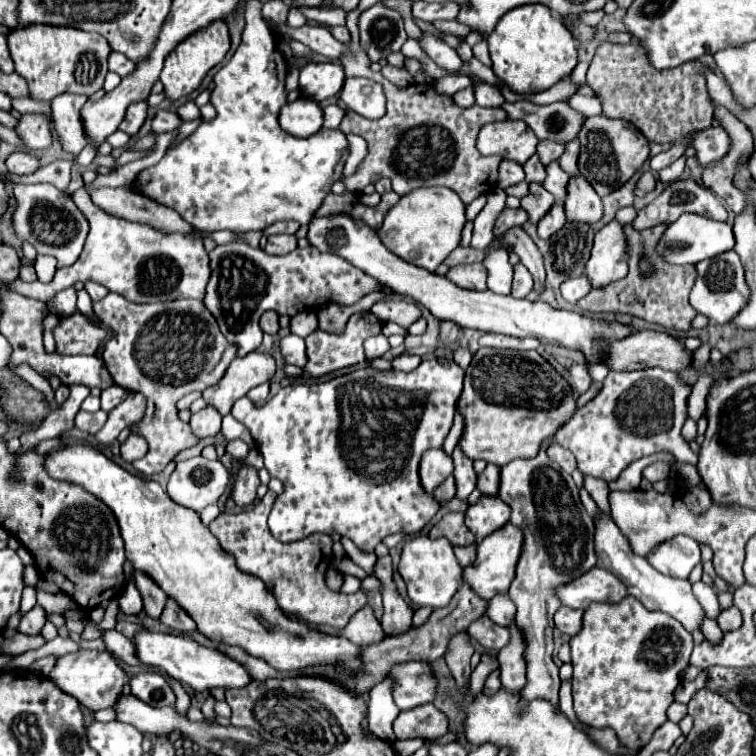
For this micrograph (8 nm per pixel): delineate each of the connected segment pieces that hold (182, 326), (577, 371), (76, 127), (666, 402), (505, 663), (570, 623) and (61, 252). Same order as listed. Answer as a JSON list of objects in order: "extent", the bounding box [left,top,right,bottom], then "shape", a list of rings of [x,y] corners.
[{"extent":[94,292,236,476],"shape":[[[110,292],[104,300],[94,304],[94,310],[112,334],[106,340],[102,360],[114,384],[142,392],[148,400],[142,420],[130,426],[130,434],[138,434],[148,442],[148,454],[132,462],[132,466],[146,476],[158,474],[178,452],[199,442],[189,423],[178,418],[178,400],[188,392],[216,384],[236,358],[236,350],[226,342],[206,306],[196,300],[134,304]]]},{"extent":[570,364,592,396],"shape":[[[586,364],[572,366],[570,372],[572,372],[572,382],[570,382],[570,386],[572,386],[574,394],[578,394],[578,396],[584,394],[584,392],[590,388],[590,384],[592,384],[592,380],[590,380],[590,376],[588,376],[588,370],[586,370]]]},{"extent":[52,94,88,156],"shape":[[[60,94],[52,102],[52,114],[56,122],[58,136],[62,138],[62,148],[74,156],[88,144],[80,120],[80,108],[84,106],[86,96],[78,94]]]},{"extent":[554,368,698,482],"shape":[[[648,368],[638,372],[610,372],[602,390],[556,432],[554,440],[576,456],[578,470],[612,482],[634,460],[668,450],[678,462],[696,464],[698,456],[680,436],[686,414],[686,398],[692,386],[678,372]]]},{"extent":[498,622,526,694],"shape":[[[514,622],[510,624],[510,630],[512,630],[512,642],[498,652],[498,664],[500,664],[502,688],[514,694],[520,692],[520,688],[526,684],[526,662],[524,662],[524,642],[520,632],[514,628]]]},{"extent":[554,606,582,636],"shape":[[[560,606],[560,610],[554,614],[554,624],[562,634],[574,636],[582,628],[582,614],[582,610]]]},{"extent":[12,182,88,268],"shape":[[[46,182],[16,184],[14,198],[16,198],[16,208],[12,212],[14,234],[20,240],[30,242],[38,254],[54,256],[58,260],[58,268],[72,266],[74,260],[78,260],[78,256],[82,254],[88,236],[88,220],[76,208],[72,198]]]}]

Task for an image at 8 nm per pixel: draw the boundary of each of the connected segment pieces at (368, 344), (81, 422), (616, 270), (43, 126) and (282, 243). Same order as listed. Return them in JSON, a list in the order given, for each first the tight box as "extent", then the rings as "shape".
[{"extent":[364,334,390,360],"shape":[[[384,334],[370,336],[370,338],[366,338],[366,342],[364,342],[364,350],[366,350],[366,358],[368,358],[368,360],[380,358],[380,356],[384,356],[384,354],[390,350],[388,338],[386,338]]]},{"extent":[76,410,108,434],"shape":[[[80,410],[80,412],[76,414],[76,428],[84,430],[84,432],[88,432],[88,434],[96,434],[96,432],[104,426],[106,416],[108,416],[108,414],[106,414],[104,410],[98,410],[98,412],[94,412],[94,414]]]},{"extent":[586,222,628,288],"shape":[[[608,222],[594,236],[592,256],[586,264],[586,278],[592,288],[604,288],[610,282],[622,280],[628,274],[626,266],[626,238],[622,234],[622,224]]]},{"extent":[16,114,52,150],"shape":[[[24,114],[16,126],[16,132],[22,136],[30,150],[46,150],[52,146],[48,120],[42,114]]]},{"extent":[266,234,296,254],"shape":[[[274,234],[268,236],[266,244],[266,254],[288,254],[296,250],[296,236],[294,234]]]}]

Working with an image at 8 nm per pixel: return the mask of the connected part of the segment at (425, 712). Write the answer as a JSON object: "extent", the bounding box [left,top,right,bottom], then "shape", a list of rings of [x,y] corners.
{"extent":[394,704,448,740],"shape":[[[424,704],[406,712],[400,712],[394,720],[396,740],[408,740],[416,736],[440,738],[448,732],[448,716],[434,704]]]}

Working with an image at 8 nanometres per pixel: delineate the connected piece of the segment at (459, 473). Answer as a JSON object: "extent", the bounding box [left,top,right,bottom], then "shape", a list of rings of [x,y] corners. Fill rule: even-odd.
{"extent":[452,448,476,500],"shape":[[[458,448],[452,454],[454,460],[454,478],[456,478],[456,488],[458,488],[458,498],[466,500],[470,496],[470,492],[476,488],[476,472],[472,468],[472,460],[466,458]]]}

